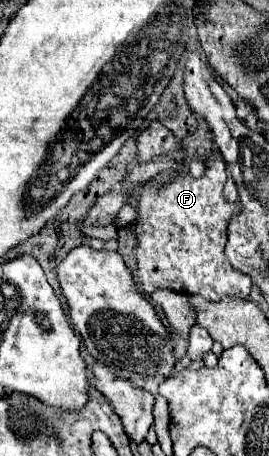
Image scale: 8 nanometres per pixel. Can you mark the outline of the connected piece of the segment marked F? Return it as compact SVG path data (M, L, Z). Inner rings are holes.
M213 151L205 163L201 179L193 179L187 171L169 171L177 179L153 187L141 183L127 193L127 205L135 207L135 259L137 259L137 287L149 295L161 287L201 295L207 301L221 301L223 297L247 299L251 291L251 279L235 271L223 255L227 243L227 223L231 215L241 211L239 203L227 203L223 199L223 185L227 181L227 169L219 151Z

